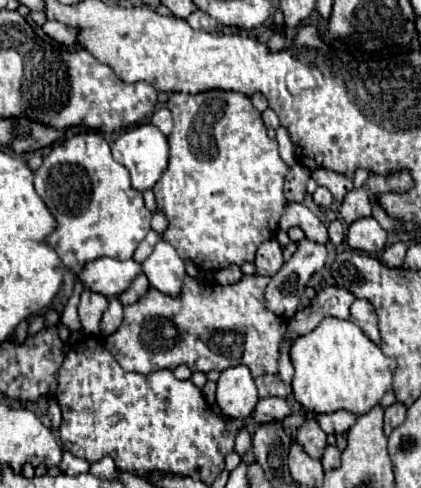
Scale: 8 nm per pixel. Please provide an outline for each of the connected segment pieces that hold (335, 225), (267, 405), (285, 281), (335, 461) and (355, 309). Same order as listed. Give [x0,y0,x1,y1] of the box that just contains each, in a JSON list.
[[329,221,345,245],[253,397,293,423],[265,237,327,319],[321,445,341,471],[351,299,381,343]]

